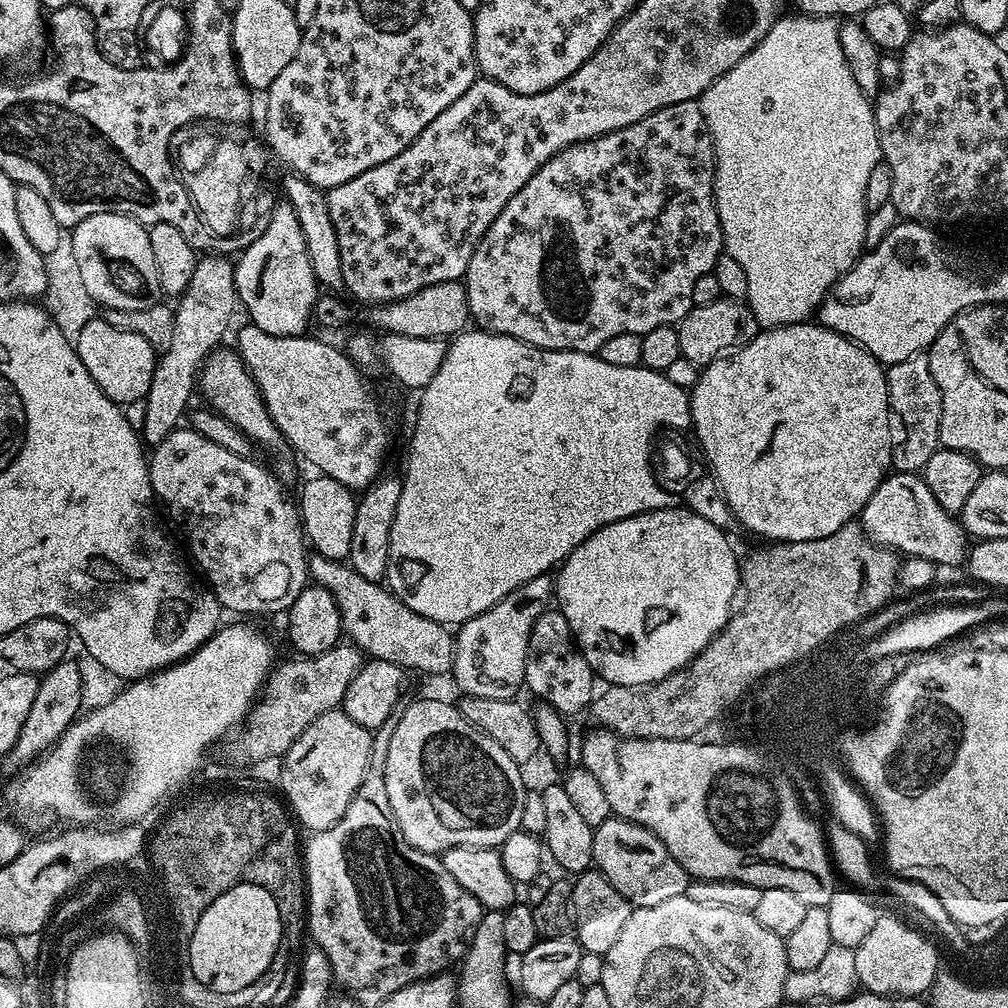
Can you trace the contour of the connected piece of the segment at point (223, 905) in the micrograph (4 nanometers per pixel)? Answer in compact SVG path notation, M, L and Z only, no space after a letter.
M236 884L226 890L210 906L206 906L204 920L196 928L196 940L192 940L192 964L196 964L196 976L212 988L234 990L240 984L254 982L265 975L268 967L277 959L284 923L278 914L278 902L268 888L260 884Z

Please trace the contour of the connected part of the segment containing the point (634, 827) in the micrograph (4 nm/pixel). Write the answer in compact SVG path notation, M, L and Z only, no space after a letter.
M611 815L602 826L593 831L592 864L626 898L633 908L658 906L669 898L685 895L690 883L686 869L676 861L674 854L650 830L633 820L621 820Z

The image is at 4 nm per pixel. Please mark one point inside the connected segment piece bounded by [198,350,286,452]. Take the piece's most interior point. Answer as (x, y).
(232, 392)

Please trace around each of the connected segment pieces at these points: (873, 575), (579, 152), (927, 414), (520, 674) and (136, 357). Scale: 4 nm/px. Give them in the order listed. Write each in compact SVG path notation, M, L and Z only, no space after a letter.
M853 522L842 526L838 530L834 530L834 534L830 534L826 538L818 538L810 542L794 542L793 544L781 544L779 542L769 543L768 548L756 548L748 557L739 561L740 566L740 592L742 599L739 601L738 610L733 611L728 625L717 634L715 640L703 648L702 651L695 656L686 668L680 668L674 674L670 674L664 680L660 680L656 684L644 684L640 688L631 688L630 686L618 686L617 684L609 684L603 690L604 693L597 695L590 705L590 713L597 720L601 729L615 732L616 735L624 737L625 740L690 740L701 735L707 724L712 724L728 707L731 709L745 695L746 690L760 684L764 676L768 676L774 672L787 669L787 664L792 664L795 660L800 660L803 656L811 654L815 648L820 648L824 643L831 641L840 632L851 629L855 620L860 620L863 616L871 617L879 612L893 599L894 593L897 591L897 576L899 574L901 557L897 555L893 549L884 548L881 544L876 544L864 532L859 523Z
M687 100L686 102L678 102L671 104L665 108L660 108L654 114L650 114L646 118L642 118L638 122L634 122L630 126L626 126L622 130L614 130L608 132L604 136L596 136L593 140L583 140L577 144L571 144L569 148L563 148L556 156L551 156L545 164L530 178L530 182L526 182L526 186L522 186L522 190L518 190L518 194L514 194L514 198L510 198L510 202L506 202L506 206L502 210L502 214L498 214L498 218L494 218L494 222L490 226L490 230L486 230L486 234L476 244L474 254L470 258L470 266L463 274L462 283L464 289L468 292L468 314L473 321L476 320L481 329L485 332L493 332L494 334L502 334L510 338L518 338L522 342L526 342L535 348L545 348L546 350L566 350L567 352L590 352L599 353L602 342L608 341L609 338L615 338L618 334L638 334L643 336L644 333L654 330L658 326L679 325L684 316L693 308L692 295L694 294L694 282L698 282L698 278L709 275L713 271L716 259L725 251L724 231L720 225L720 215L716 209L716 148L712 145L712 135L704 121L704 115L700 109L699 103L695 100Z
M927 351L910 354L902 362L887 365L886 386L888 387L888 407L895 423L904 431L904 444L893 443L892 468L897 472L923 473L926 462L941 447L940 423L942 422L942 394L934 374L930 374Z
M551 575L530 578L530 582L506 594L506 598L490 606L490 610L459 625L454 636L455 648L450 676L456 679L463 695L503 700L514 700L521 695L520 688L522 692L525 687L524 671L530 630L534 630L534 622L538 622L538 618L549 607L553 596L554 580Z
M95 318L83 327L75 349L78 358L82 358L82 366L86 366L90 378L98 382L106 398L121 406L145 399L154 376L158 352L142 334L118 330L103 318Z

